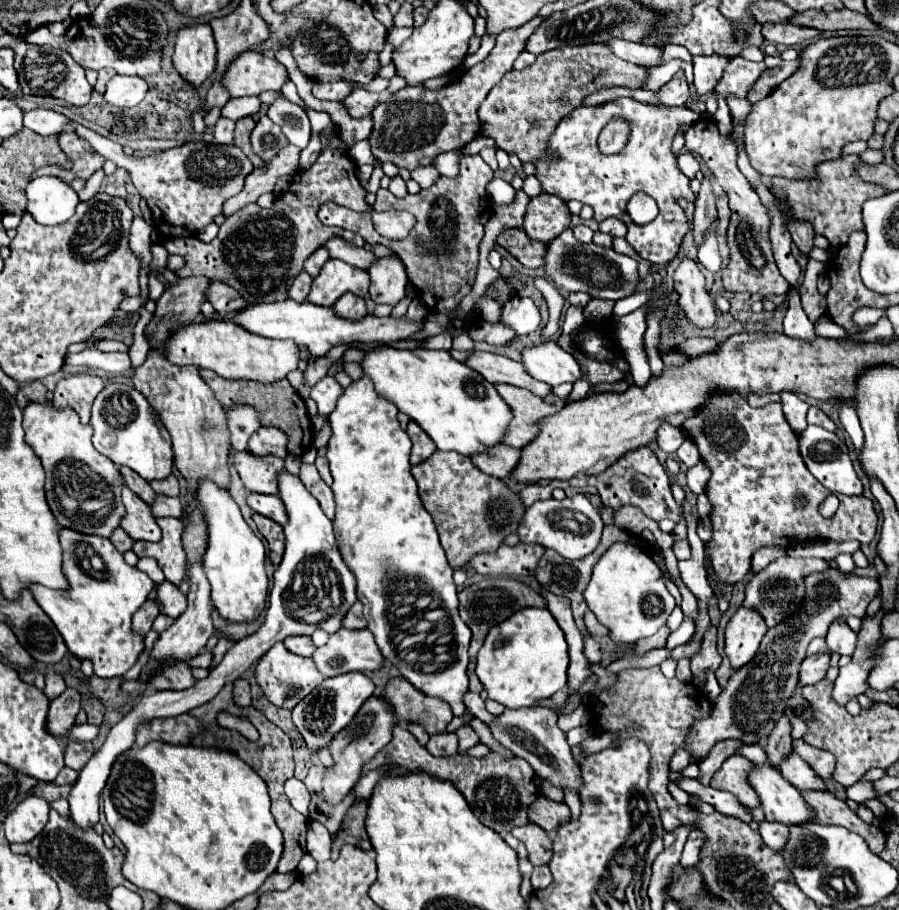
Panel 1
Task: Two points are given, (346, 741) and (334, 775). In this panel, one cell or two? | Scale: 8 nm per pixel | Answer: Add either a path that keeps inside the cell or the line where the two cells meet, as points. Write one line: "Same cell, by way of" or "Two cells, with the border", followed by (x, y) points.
Same cell, by way of (337, 750), (335, 774)

